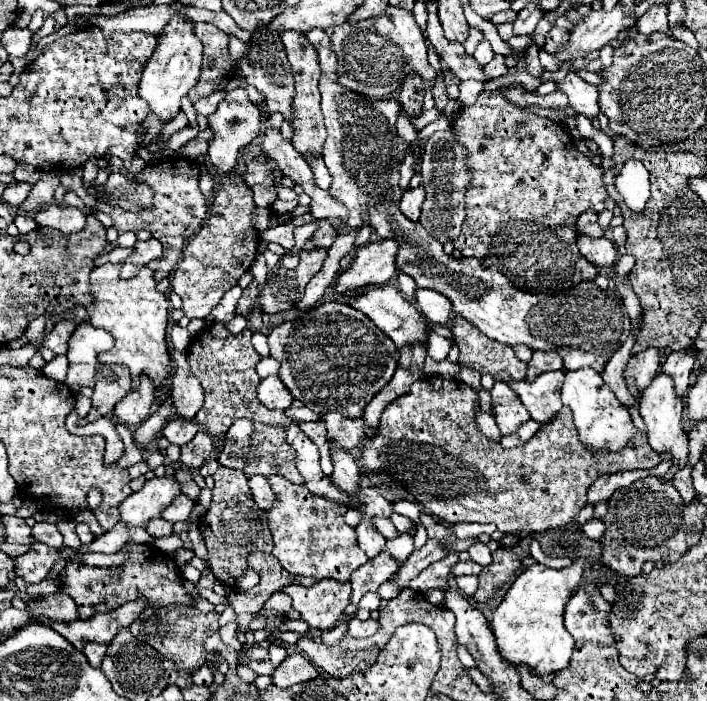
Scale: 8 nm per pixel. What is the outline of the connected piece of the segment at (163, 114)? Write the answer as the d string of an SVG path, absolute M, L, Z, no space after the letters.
M174 16L166 26L164 34L158 38L158 46L142 72L138 96L150 104L150 112L154 112L162 122L174 120L180 112L180 100L198 82L200 64L202 64L202 44L196 40L192 24L184 22L182 16Z

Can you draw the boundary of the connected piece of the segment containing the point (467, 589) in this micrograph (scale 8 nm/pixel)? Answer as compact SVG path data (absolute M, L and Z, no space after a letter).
M462 576L456 578L456 588L464 594L464 596L472 596L478 588L478 576Z

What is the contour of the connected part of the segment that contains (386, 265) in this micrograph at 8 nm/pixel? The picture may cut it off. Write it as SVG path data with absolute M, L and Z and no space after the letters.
M396 240L370 242L358 248L352 266L334 280L334 290L338 294L348 294L356 288L386 284L396 272L396 252Z

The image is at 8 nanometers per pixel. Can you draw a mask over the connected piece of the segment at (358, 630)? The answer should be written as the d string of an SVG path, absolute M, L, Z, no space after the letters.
M354 618L354 620L350 620L350 624L348 624L348 634L350 636L354 636L354 638L368 638L368 636L372 636L374 632L378 630L378 620L372 620L372 618L368 618L368 620L358 620L358 618Z

